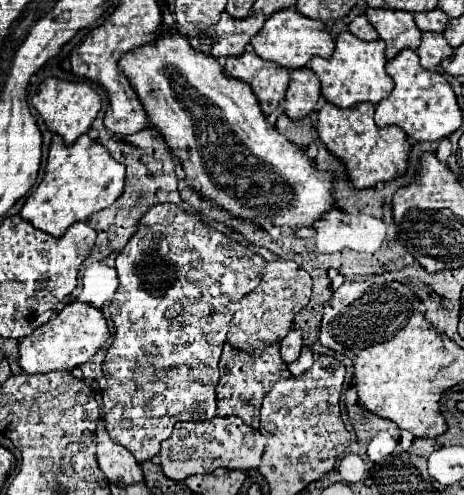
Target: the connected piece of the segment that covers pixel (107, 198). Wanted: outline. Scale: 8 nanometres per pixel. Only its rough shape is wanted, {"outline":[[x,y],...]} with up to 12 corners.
{"outline":[[54,135],[20,217],[60,237],[110,207],[124,165],[88,135]]}

